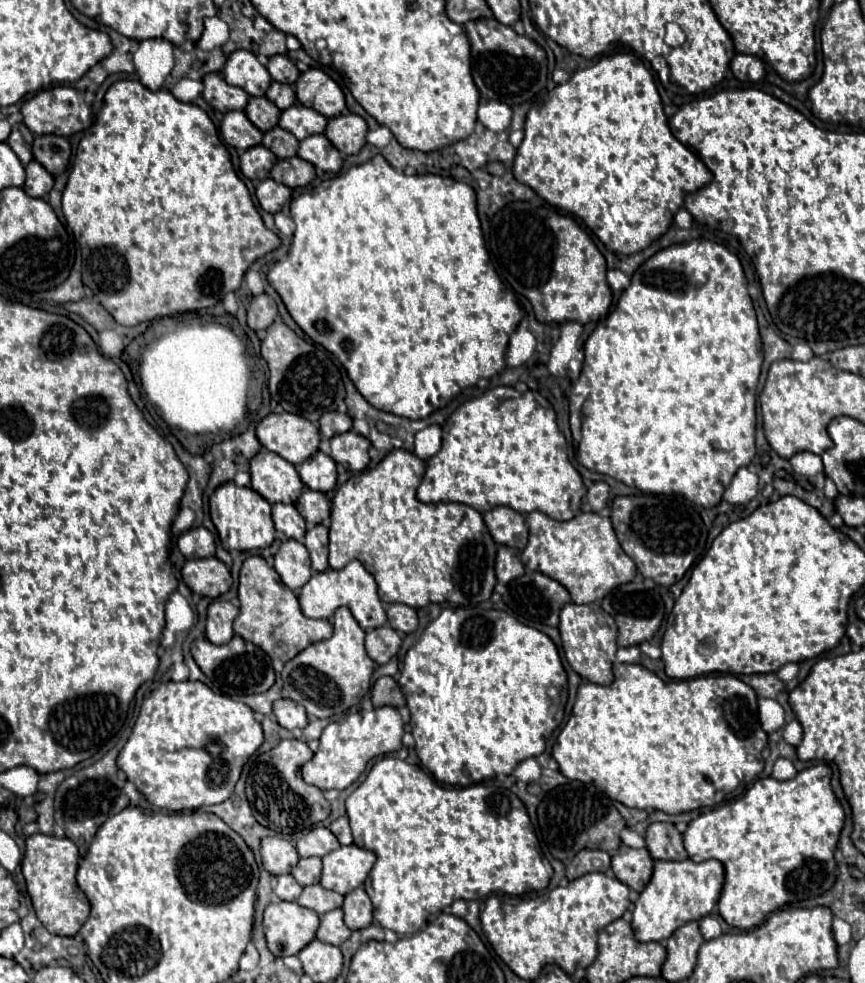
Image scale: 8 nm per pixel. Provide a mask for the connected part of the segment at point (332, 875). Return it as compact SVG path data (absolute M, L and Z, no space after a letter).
M355 844L339 846L323 856L321 886L339 894L359 888L375 864L375 854Z

